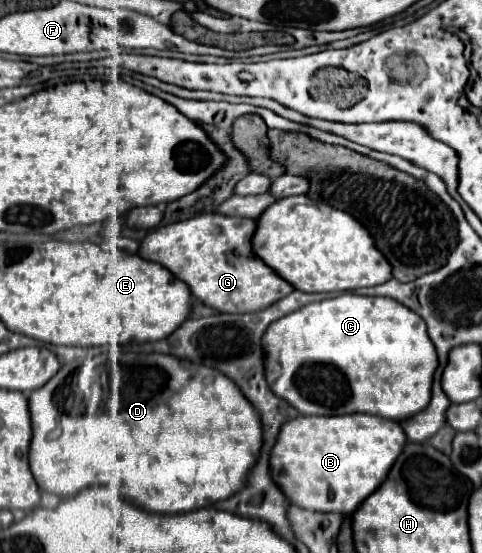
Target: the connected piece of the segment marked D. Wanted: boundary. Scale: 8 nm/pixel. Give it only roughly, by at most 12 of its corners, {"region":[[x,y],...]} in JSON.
{"region":[[162,353],[28,395],[40,491],[154,513],[244,487],[260,417]]}

